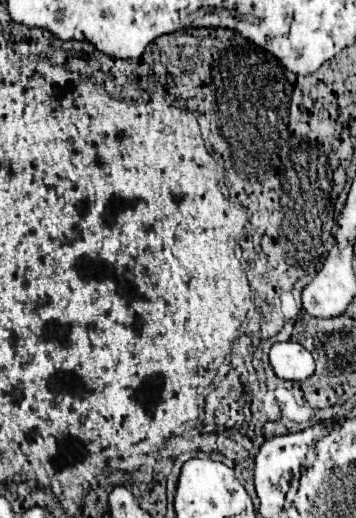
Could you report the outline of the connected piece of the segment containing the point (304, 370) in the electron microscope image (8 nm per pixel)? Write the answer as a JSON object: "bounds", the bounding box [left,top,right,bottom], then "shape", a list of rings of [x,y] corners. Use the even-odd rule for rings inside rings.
{"bounds":[270,342,314,380],"shape":[[[276,342],[270,348],[270,364],[284,380],[306,380],[314,374],[314,358],[298,342]]]}

